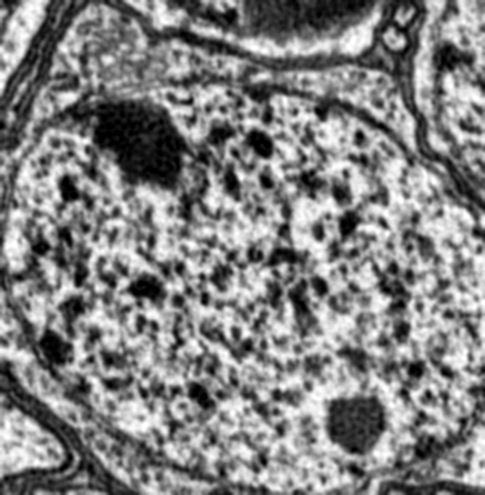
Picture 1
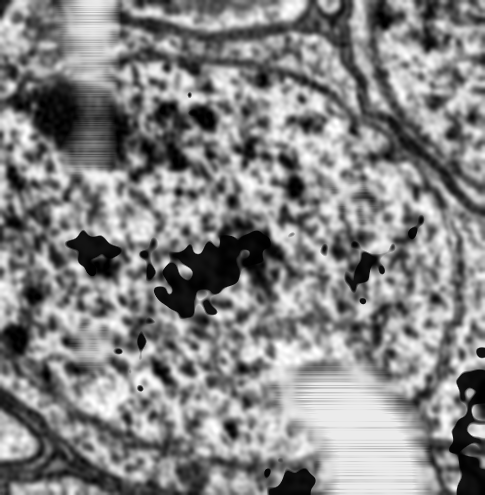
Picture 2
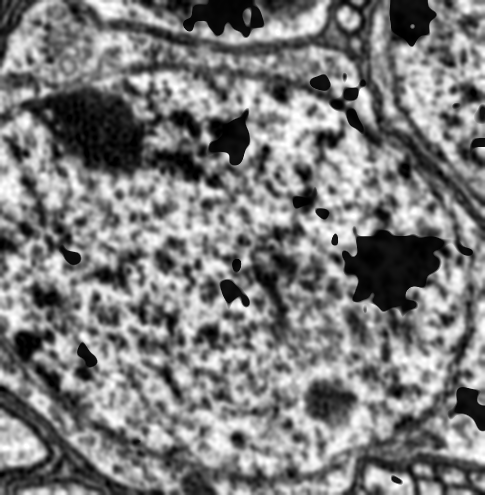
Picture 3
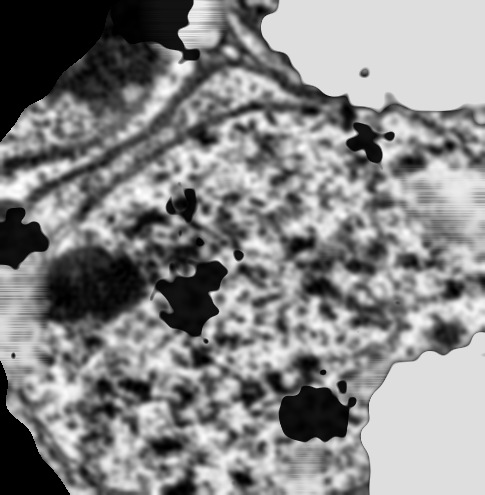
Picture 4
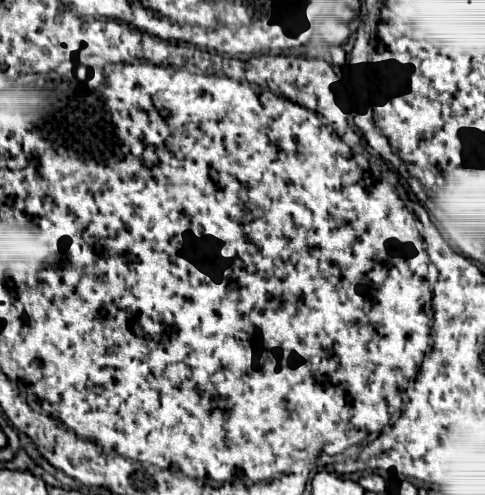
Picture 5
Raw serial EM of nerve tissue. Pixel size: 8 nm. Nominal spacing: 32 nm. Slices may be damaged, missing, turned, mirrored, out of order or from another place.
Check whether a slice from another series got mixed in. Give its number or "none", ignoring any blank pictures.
none

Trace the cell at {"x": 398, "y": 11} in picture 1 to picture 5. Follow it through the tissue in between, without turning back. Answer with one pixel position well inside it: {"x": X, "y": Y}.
{"x": 346, "y": 6}

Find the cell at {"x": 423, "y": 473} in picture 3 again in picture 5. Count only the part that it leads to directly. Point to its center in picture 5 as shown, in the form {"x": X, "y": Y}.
{"x": 372, "y": 483}

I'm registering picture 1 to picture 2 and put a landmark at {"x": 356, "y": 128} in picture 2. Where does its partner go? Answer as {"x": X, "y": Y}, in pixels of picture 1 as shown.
{"x": 412, "y": 168}

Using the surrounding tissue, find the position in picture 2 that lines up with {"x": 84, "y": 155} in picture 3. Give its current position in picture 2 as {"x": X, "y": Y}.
{"x": 69, "y": 149}

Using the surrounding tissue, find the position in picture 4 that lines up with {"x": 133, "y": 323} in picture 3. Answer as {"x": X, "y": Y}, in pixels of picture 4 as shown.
{"x": 246, "y": 407}

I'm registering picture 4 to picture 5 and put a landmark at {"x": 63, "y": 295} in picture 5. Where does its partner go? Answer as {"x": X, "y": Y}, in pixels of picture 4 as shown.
{"x": 210, "y": 415}

